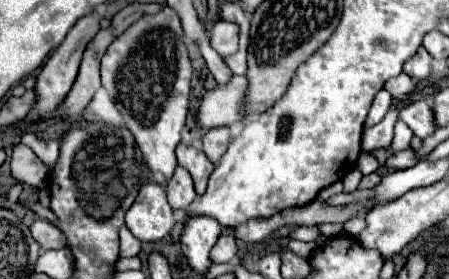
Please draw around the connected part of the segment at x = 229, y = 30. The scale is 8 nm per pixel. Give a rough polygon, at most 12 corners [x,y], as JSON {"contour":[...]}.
{"contour":[[231,22],[211,28],[211,46],[221,58],[239,50],[239,28]]}

